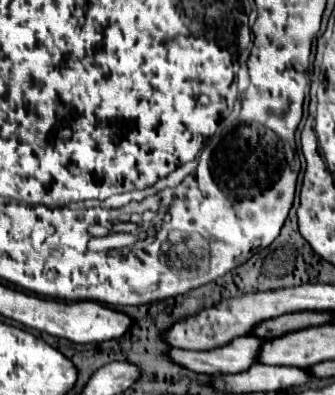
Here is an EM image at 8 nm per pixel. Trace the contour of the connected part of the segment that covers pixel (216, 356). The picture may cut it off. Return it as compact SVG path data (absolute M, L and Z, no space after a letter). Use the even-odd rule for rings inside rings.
M250 334L208 352L172 348L170 358L196 374L238 374L258 362L256 352L260 350L260 344L264 344L264 338Z

